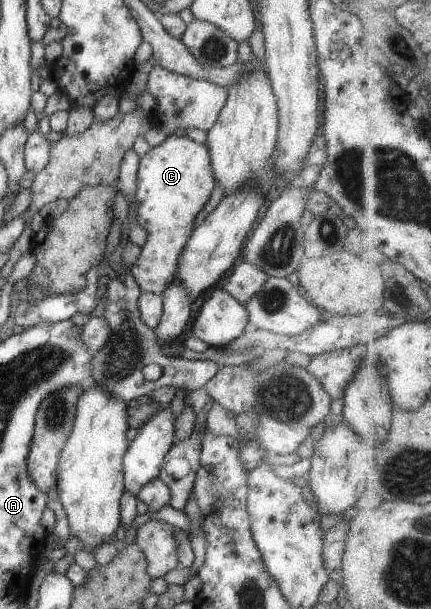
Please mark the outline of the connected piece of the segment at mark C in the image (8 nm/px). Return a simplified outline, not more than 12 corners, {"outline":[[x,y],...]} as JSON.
{"outline":[[180,133],[138,158],[131,212],[147,233],[130,273],[141,292],[175,280],[215,180]]}

